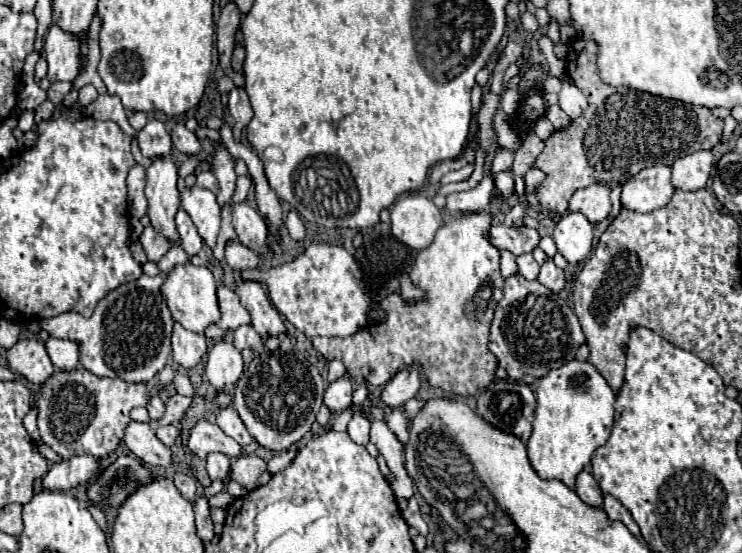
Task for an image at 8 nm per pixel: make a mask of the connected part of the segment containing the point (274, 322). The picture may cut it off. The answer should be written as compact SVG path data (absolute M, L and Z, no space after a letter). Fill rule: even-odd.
M238 280L240 300L244 302L246 310L252 316L252 326L260 336L280 336L286 334L284 320L280 312L270 304L270 298L264 292L264 286L258 282L244 282Z

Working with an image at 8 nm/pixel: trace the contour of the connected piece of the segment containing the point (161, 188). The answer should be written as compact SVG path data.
M156 158L152 166L146 168L146 198L150 224L172 244L180 244L180 236L174 224L174 216L180 208L176 178L176 166L172 160Z

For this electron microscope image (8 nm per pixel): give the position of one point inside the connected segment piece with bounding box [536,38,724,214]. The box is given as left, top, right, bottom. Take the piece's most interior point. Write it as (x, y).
(623, 130)

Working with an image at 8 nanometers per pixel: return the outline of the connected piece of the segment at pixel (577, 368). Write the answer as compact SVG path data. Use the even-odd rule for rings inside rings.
M572 360L562 368L550 370L536 388L532 436L526 444L532 468L540 478L556 478L574 490L576 476L590 464L594 450L608 440L612 422L614 392L590 362Z

